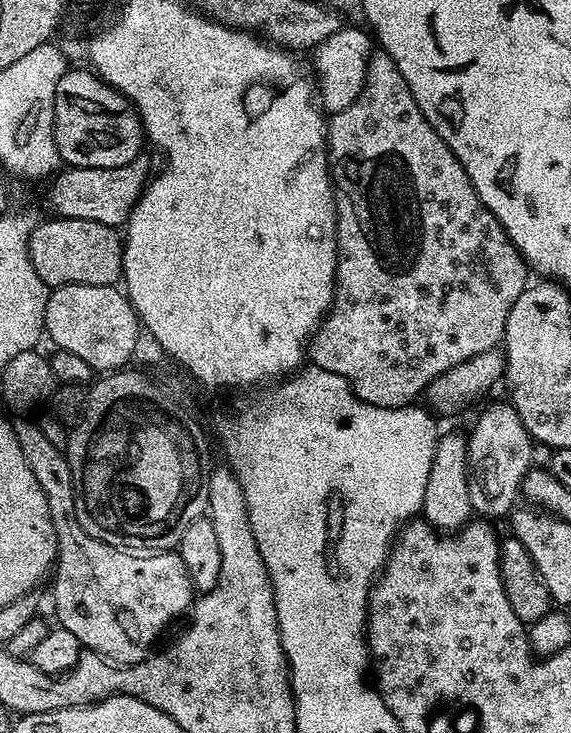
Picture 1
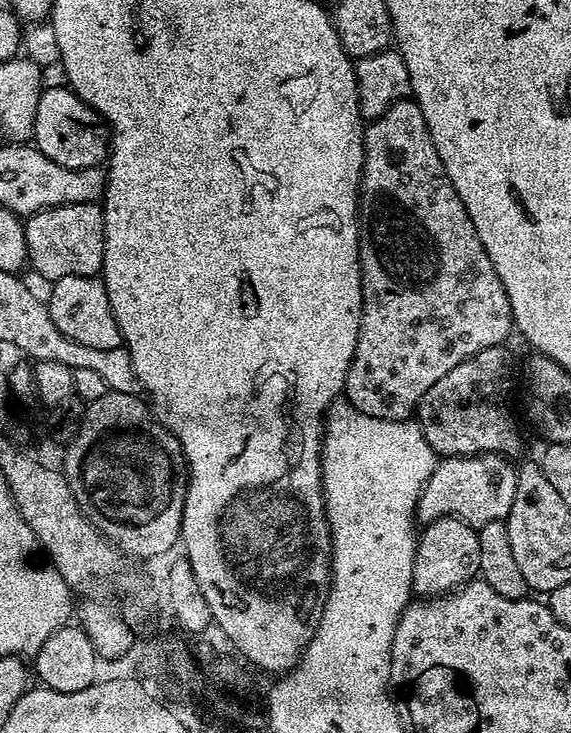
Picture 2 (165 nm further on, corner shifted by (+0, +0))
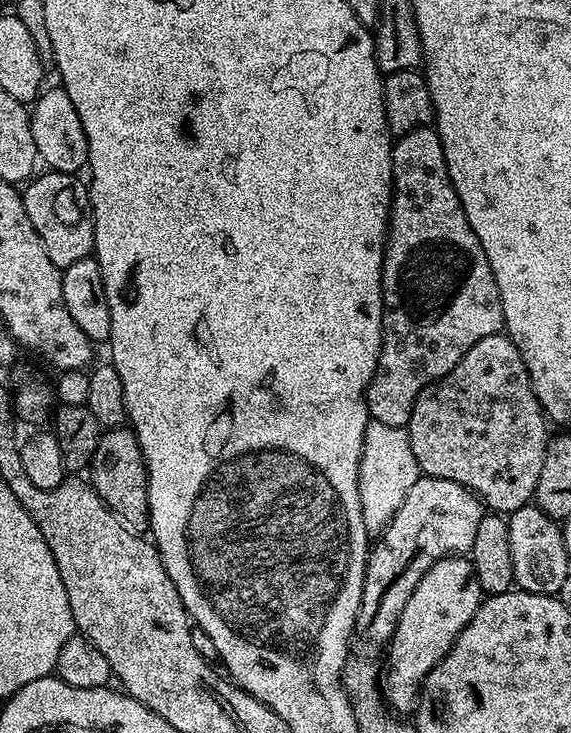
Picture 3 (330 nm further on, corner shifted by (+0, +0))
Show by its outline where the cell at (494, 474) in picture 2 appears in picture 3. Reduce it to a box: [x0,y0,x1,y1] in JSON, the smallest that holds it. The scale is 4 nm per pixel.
[356,475,485,645]

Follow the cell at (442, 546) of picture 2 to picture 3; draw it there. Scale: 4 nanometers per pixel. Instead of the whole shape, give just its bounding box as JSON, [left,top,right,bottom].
[382,555,481,713]

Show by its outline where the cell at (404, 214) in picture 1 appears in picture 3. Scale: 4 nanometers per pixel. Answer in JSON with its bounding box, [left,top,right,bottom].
[366,127,504,428]

